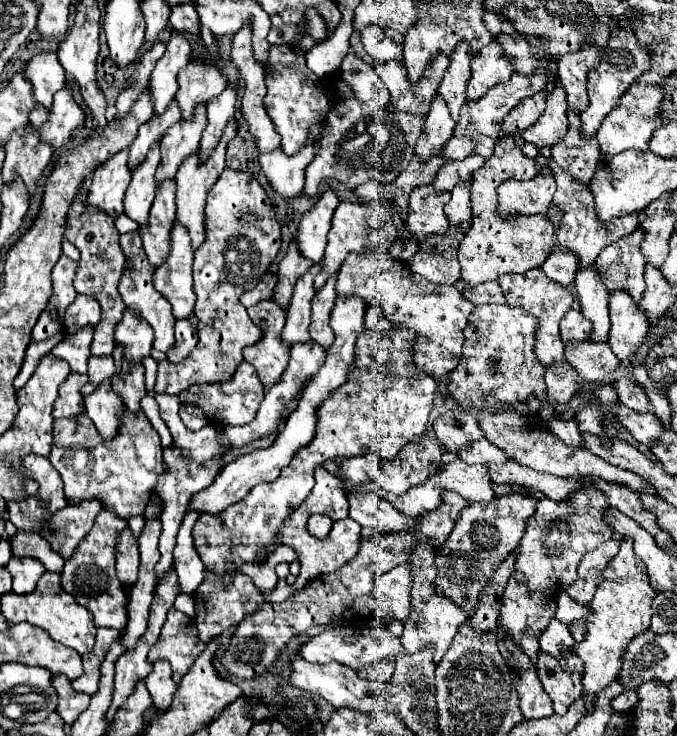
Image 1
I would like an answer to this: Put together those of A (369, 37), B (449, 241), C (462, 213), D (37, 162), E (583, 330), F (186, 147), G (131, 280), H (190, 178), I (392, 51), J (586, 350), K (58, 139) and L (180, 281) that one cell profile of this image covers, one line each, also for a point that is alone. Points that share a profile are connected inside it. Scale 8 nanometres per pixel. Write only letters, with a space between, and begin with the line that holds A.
A I
B
C
D
E
F
G
H
J
K
L

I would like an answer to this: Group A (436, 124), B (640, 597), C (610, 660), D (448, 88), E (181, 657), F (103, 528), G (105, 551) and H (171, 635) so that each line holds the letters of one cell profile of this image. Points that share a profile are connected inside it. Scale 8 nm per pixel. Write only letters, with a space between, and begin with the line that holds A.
A
B C
D
E H
F G

